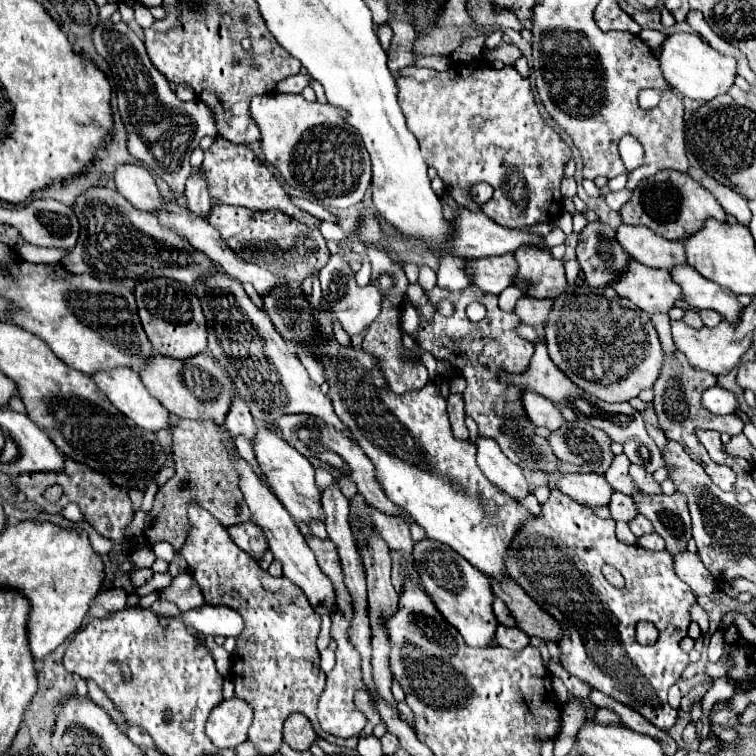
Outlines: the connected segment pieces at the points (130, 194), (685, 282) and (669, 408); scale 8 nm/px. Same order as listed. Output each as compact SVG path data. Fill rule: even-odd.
M118 164L114 170L114 184L118 192L136 208L154 212L160 208L160 192L154 176L142 164Z
M680 264L680 266L672 268L670 276L680 286L682 298L688 306L698 308L698 310L712 308L732 322L738 318L740 304L736 302L736 296L732 292L728 292L726 288L720 288L718 284L700 276L688 264Z
M674 350L674 354L670 354L670 356L664 356L662 368L660 368L660 374L652 386L652 392L654 392L654 410L656 410L656 416L660 420L660 428L664 430L666 438L680 442L684 448L694 448L694 446L698 446L698 442L694 438L696 428L726 432L730 436L742 434L744 422L740 416L714 416L712 412L700 408L700 394L708 386L714 386L714 382L716 382L716 376L690 366L686 356L680 350Z

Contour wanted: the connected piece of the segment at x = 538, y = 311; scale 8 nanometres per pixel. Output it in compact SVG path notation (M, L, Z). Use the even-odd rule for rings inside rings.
M524 296L516 304L516 316L522 320L522 324L530 324L542 336L544 320L548 318L550 308L552 308L552 300L532 300Z

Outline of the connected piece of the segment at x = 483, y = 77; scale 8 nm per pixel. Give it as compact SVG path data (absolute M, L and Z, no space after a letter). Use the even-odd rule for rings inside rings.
M464 64L438 72L426 82L418 82L414 78L398 78L396 84L408 130L420 142L426 164L436 168L438 178L444 182L446 192L454 198L456 204L472 212L480 210L490 220L506 228L554 222L560 216L564 208L560 182L572 152L568 150L566 142L542 120L534 104L530 80L524 78L514 66L504 66L500 70L478 70L474 64ZM478 182L488 182L494 188L494 196L484 204L478 204L470 192Z

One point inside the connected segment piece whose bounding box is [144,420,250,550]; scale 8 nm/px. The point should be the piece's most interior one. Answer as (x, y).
(203, 472)

